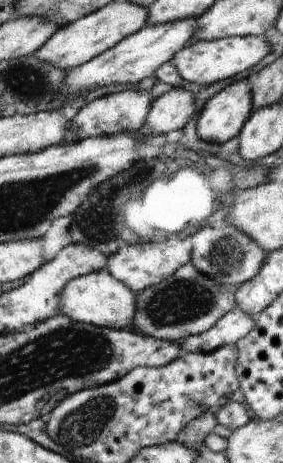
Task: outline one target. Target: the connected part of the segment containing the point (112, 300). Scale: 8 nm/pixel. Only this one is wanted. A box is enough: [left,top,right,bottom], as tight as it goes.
[59,271,135,329]

